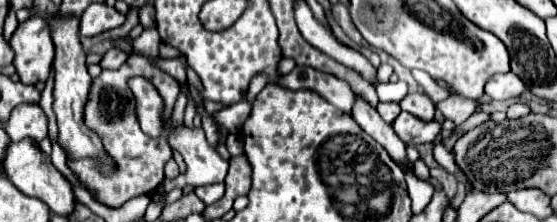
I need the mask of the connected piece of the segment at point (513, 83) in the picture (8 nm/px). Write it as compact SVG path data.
M512 72L508 74L494 74L486 86L484 92L492 98L492 100L508 100L508 98L518 98L522 92L526 90L524 82L514 76Z

